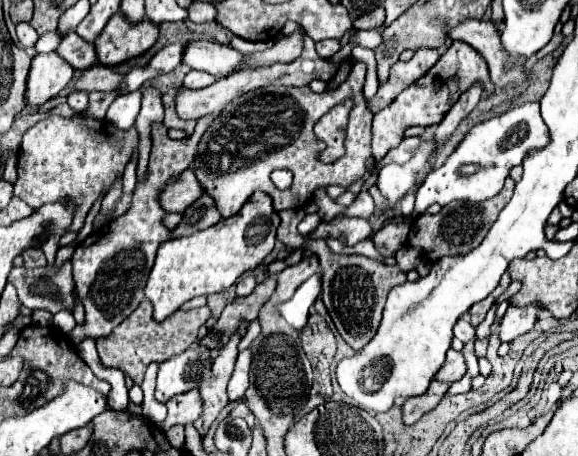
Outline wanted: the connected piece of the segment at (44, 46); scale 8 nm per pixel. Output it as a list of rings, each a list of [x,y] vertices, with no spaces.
[[[49,32],[49,34],[43,34],[43,36],[37,40],[35,48],[37,48],[37,52],[53,52],[59,40],[61,40],[61,38],[59,38],[55,32]]]

